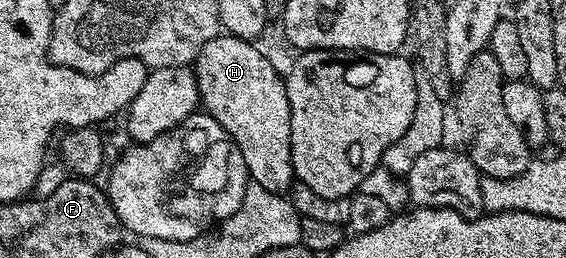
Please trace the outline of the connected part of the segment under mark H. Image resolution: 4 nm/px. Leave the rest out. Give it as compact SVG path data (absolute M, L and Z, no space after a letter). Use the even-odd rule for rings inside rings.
M230 34L214 36L199 51L193 71L199 87L199 103L206 115L212 116L229 134L231 141L241 150L250 183L265 186L265 190L280 194L290 193L291 184L296 183L291 161L291 111L284 77L267 61L261 49L252 41L242 40Z

